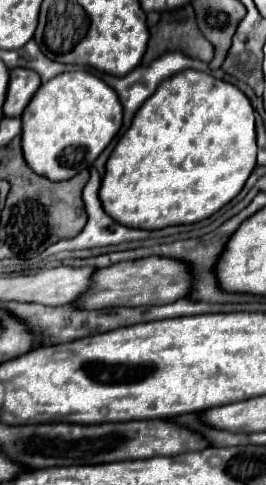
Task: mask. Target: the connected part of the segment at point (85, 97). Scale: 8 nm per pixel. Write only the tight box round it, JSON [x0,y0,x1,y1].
[22,71,122,181]

